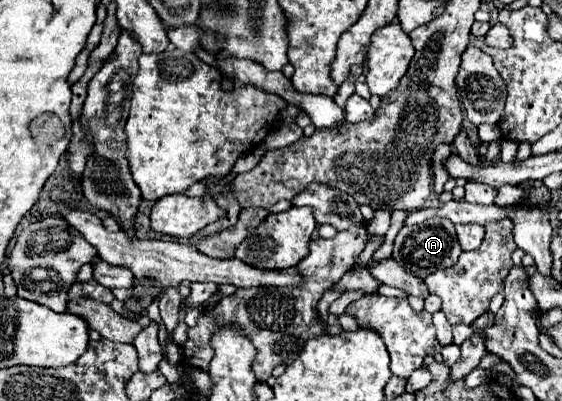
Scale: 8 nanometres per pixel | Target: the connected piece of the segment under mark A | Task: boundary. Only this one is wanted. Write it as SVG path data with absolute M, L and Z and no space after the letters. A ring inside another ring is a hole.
M433 217L425 223L421 223L411 235L409 235L409 227L403 227L399 231L399 235L395 237L393 259L397 263L401 263L409 273L413 273L421 279L427 277L429 273L435 273L437 269L451 267L459 259L459 255L461 255L461 247L455 237L455 225L443 217Z

